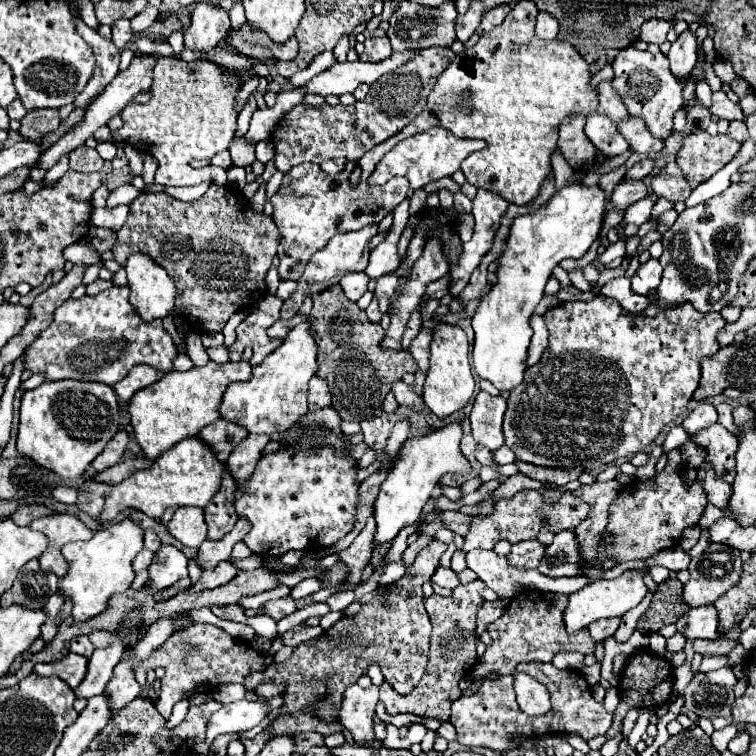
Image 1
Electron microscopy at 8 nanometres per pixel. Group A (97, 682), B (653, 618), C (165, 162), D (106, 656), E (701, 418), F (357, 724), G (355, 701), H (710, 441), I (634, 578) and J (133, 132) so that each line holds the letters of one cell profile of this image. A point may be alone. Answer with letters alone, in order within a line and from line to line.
A D
B
C J
E
F G
H
I

